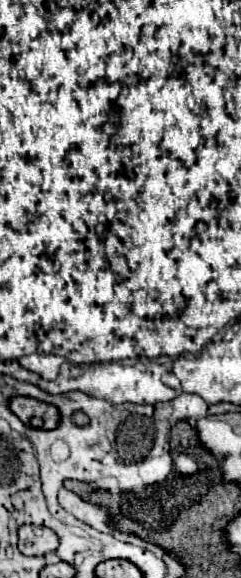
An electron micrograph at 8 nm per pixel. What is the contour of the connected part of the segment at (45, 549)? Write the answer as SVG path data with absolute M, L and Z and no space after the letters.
M27 524L19 528L19 550L25 556L45 556L49 552L55 552L57 546L57 534L45 526Z

